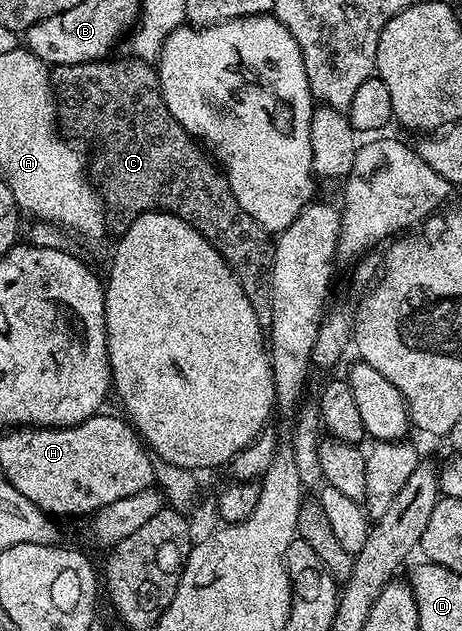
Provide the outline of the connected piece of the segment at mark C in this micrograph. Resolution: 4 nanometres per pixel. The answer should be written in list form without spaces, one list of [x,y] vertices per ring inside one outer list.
[[[131,58],[130,61],[97,61],[95,63],[79,63],[78,65],[70,65],[69,67],[58,67],[51,72],[54,84],[54,95],[58,100],[58,119],[65,128],[69,127],[75,138],[89,139],[96,146],[96,152],[90,155],[90,178],[100,193],[101,199],[104,201],[106,208],[106,223],[109,228],[112,227],[116,233],[123,233],[128,230],[129,225],[134,222],[142,213],[147,211],[165,211],[171,215],[177,215],[182,221],[186,221],[198,233],[202,233],[202,237],[206,237],[206,241],[211,247],[218,252],[226,261],[226,265],[238,277],[238,281],[242,285],[242,289],[246,293],[246,297],[250,297],[250,305],[254,305],[254,313],[258,317],[260,326],[268,329],[271,325],[271,283],[272,277],[266,277],[266,273],[262,269],[266,269],[266,265],[272,265],[274,239],[269,232],[264,230],[262,225],[258,225],[258,221],[254,221],[254,217],[250,217],[250,213],[246,213],[246,209],[242,209],[242,205],[238,205],[238,197],[234,197],[234,193],[228,184],[228,178],[223,170],[210,158],[209,152],[197,140],[189,135],[186,129],[182,129],[182,125],[178,125],[178,121],[174,121],[174,117],[170,113],[170,109],[166,109],[166,101],[160,92],[160,77],[155,66],[149,62]]]

